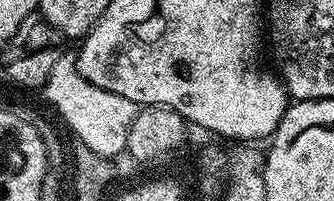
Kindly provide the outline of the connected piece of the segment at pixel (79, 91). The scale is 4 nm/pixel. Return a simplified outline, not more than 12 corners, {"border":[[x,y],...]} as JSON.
{"border":[[55,60],[43,93],[92,152],[126,153],[139,107]]}

